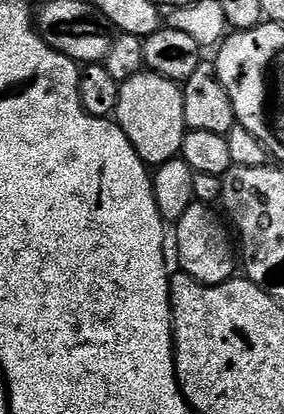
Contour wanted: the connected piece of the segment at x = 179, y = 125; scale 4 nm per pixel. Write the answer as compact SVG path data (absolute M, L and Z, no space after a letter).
M144 70L138 76L122 81L114 119L127 135L133 150L148 166L158 166L176 159L183 151L183 137L189 129L185 122L182 87L156 72Z

